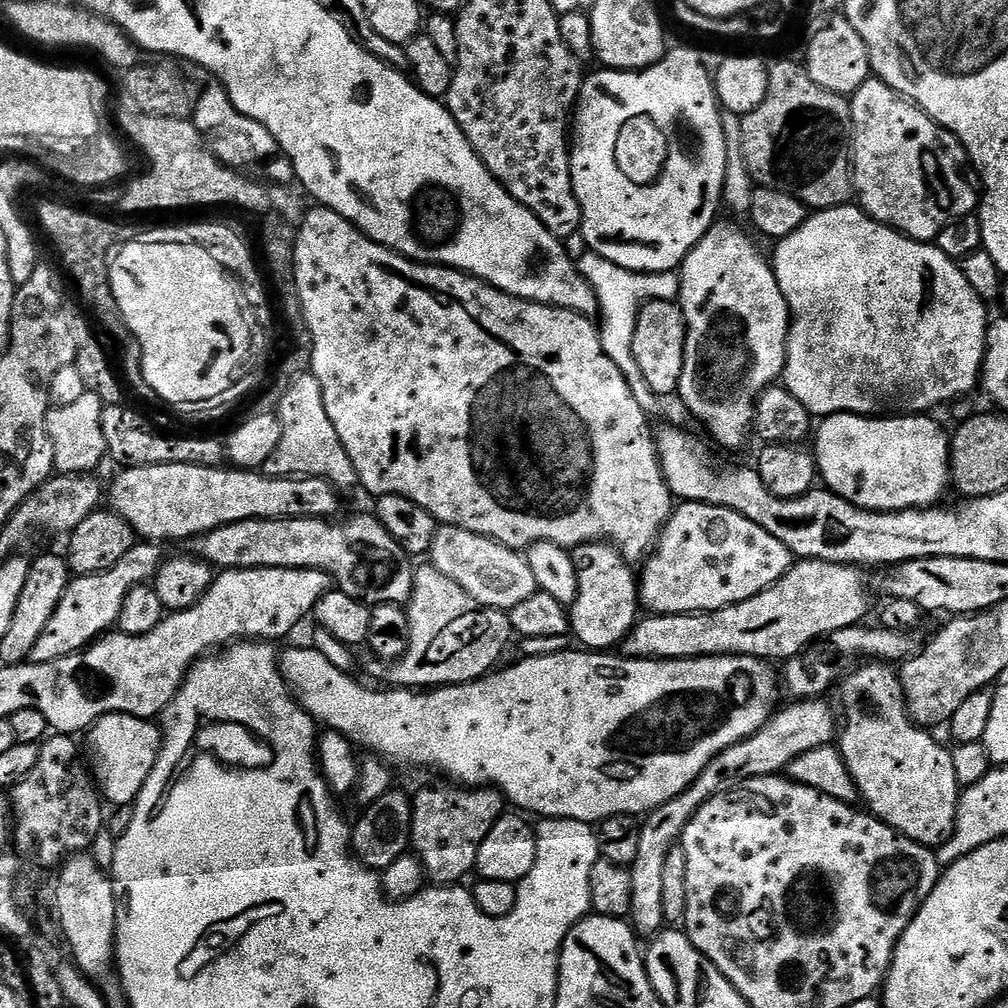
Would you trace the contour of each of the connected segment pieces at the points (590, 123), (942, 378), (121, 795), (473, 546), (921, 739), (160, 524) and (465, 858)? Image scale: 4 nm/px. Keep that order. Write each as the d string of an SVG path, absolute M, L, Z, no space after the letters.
M676 48L665 51L664 56L657 64L652 64L649 68L641 68L635 72L622 72L619 70L599 70L593 74L585 75L584 85L580 88L580 97L576 99L574 109L574 123L570 128L570 155L572 158L572 192L578 198L578 206L580 207L580 232L584 240L588 243L587 247L591 251L596 252L602 258L609 259L617 266L622 266L626 270L642 273L656 272L676 272L680 267L680 263L686 258L686 254L690 254L690 250L711 230L717 223L716 211L721 211L722 201L724 199L724 179L726 178L726 134L722 134L722 118L720 102L716 98L716 85L714 83L713 73L708 72L706 65L700 61L700 56L692 48Z
M856 206L826 208L809 215L808 221L794 234L775 245L776 253L770 256L772 269L776 271L776 281L788 303L791 316L788 330L788 361L782 377L783 387L788 389L813 417L823 418L839 412L854 412L857 416L876 414L883 404L893 404L893 409L907 410L912 414L928 414L939 404L948 404L955 396L977 391L982 380L984 366L984 346L988 338L989 305L980 299L977 292L966 282L959 263L949 260L946 254L936 249L935 243L911 240L903 232L880 224L867 212Z
M111 712L95 720L92 727L87 729L86 764L101 797L107 803L109 800L112 806L131 805L142 790L150 770L154 770L154 762L158 758L162 743L161 729L154 725L155 723L137 716Z
M453 524L437 527L430 562L435 568L442 570L446 578L454 578L454 582L458 582L458 586L462 586L466 594L488 608L510 610L538 591L528 561L517 549L507 548L497 540L462 530Z
M868 662L857 668L860 669L852 673L849 671L838 684L840 696L848 707L838 732L840 757L846 762L857 793L868 803L866 808L871 815L895 828L901 836L909 836L914 842L939 846L951 836L956 826L956 805L960 802L962 791L954 778L951 751L947 747L944 749L932 737L931 731L917 726L908 717L904 692L900 689L900 677L895 667L884 662Z
M155 464L141 468L124 468L109 488L107 485L106 504L111 511L119 514L144 542L188 540L191 536L200 538L216 528L243 520L293 520L295 516L322 520L335 517L339 513L336 511L340 508L341 497L327 480L319 480L316 476L266 476L260 470L233 470L231 467L224 467Z
M440 782L437 788L424 788L412 801L411 851L429 881L436 886L456 886L476 866L478 846L490 834L494 822L505 815L503 792L492 786L453 786Z

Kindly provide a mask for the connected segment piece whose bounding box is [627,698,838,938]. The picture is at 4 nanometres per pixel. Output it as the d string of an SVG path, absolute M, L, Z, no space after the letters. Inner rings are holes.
M827 699L801 700L788 702L788 705L773 712L771 718L764 723L750 738L722 750L694 778L694 782L682 794L670 798L662 806L643 817L638 838L638 854L630 865L630 910L627 919L632 931L640 938L651 938L665 927L664 911L662 910L662 870L666 868L666 854L671 848L677 847L684 835L684 827L698 814L698 810L711 796L723 792L725 788L739 784L742 780L762 778L783 773L798 754L806 754L806 750L827 748L833 743L838 732L838 720L832 714Z

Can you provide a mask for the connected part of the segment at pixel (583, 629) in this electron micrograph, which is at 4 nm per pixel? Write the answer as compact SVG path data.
M607 542L579 544L572 552L578 594L570 606L570 632L588 650L612 650L623 645L638 619L638 576L623 554Z

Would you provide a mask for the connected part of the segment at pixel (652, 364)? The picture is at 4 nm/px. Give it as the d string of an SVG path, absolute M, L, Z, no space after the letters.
M654 300L641 307L634 329L633 356L655 395L671 397L679 389L687 333L688 328L684 325L684 315L679 303Z

